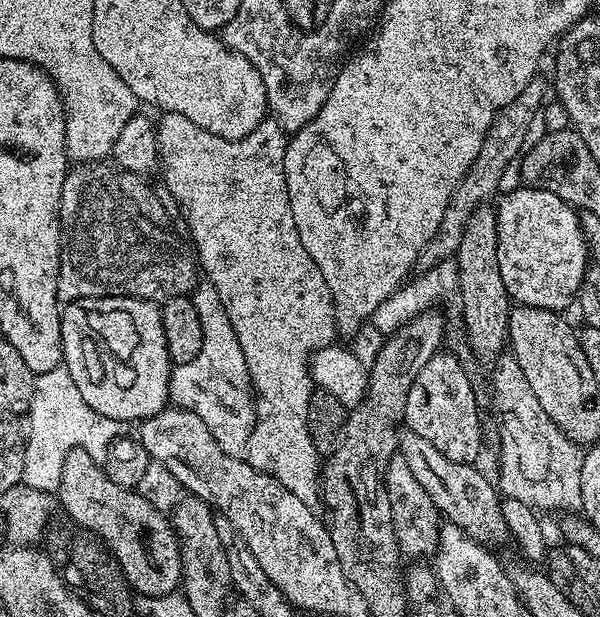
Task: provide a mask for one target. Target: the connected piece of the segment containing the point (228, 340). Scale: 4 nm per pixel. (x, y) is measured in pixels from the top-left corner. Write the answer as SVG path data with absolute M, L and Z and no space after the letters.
M200 279L190 297L197 310L197 318L201 320L203 341L193 362L172 367L169 400L174 407L197 414L197 418L209 426L209 434L217 438L217 446L221 446L225 454L242 457L247 451L249 434L253 434L255 429L256 399L249 378L249 366L245 366L241 342L237 342L237 334L233 334L233 322L229 322L229 314L225 314L225 302L221 302L217 286L213 286L209 279Z

